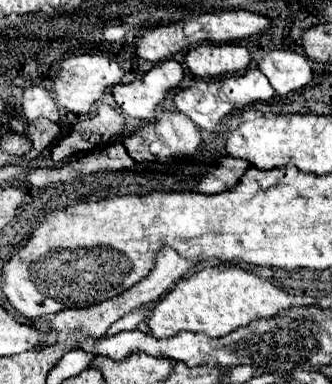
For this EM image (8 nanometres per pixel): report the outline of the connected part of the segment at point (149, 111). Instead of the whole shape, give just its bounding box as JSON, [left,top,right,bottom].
[113,59,185,121]

